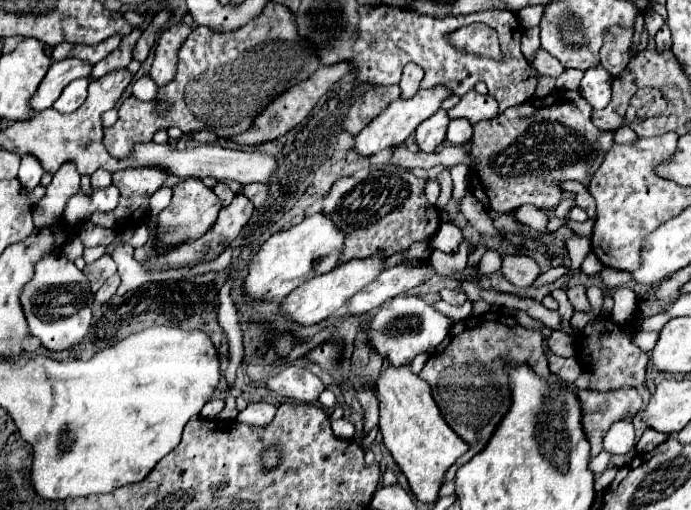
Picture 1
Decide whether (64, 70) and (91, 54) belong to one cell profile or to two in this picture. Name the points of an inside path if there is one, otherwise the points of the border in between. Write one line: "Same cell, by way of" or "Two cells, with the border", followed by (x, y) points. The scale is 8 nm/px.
Two cells, with the border (53, 61), (65, 60), (68, 58), (77, 58), (79, 59), (79, 61), (87, 62), (87, 65), (93, 67)

